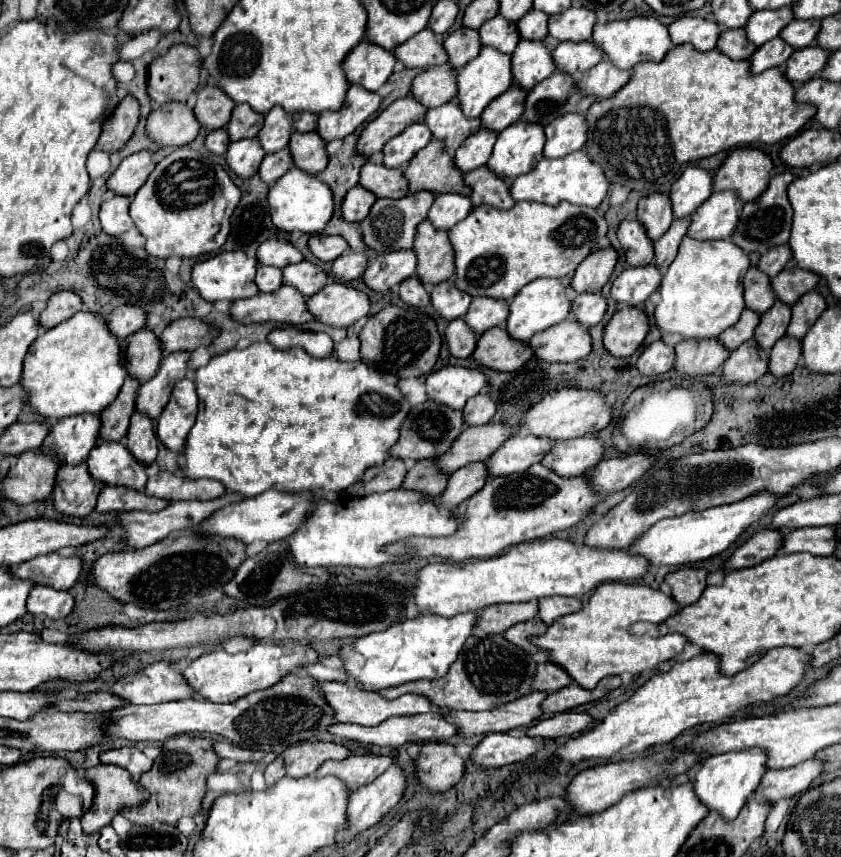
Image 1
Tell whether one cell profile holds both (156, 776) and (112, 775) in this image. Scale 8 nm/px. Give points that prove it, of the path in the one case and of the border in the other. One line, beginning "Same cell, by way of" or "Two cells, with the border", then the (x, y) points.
Two cells, with the border (120, 813), (124, 808), (137, 806), (143, 804), (145, 801), (148, 801), (149, 792), (144, 787), (141, 787), (141, 784), (138, 781)

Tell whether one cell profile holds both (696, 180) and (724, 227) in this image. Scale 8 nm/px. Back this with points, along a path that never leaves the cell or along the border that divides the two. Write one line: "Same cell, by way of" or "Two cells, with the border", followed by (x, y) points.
Two cells, with the border (689, 217), (706, 200), (708, 200), (708, 198), (710, 198), (713, 192)

